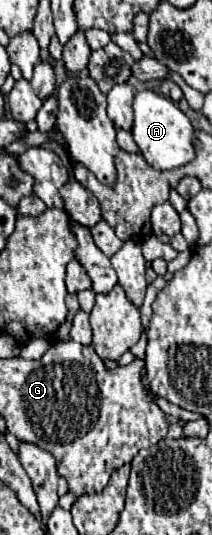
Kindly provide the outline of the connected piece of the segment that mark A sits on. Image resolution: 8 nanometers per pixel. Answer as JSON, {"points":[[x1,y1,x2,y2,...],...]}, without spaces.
{"points":[[140,91,136,93,134,99,134,127,132,127,134,141,144,155,146,163,154,169,178,169,186,163,190,163,196,153,194,153,194,127,190,119,178,109,178,105,162,97,154,91]]}

